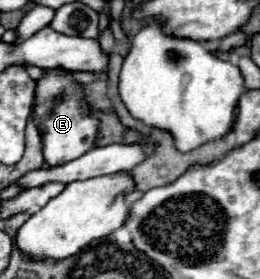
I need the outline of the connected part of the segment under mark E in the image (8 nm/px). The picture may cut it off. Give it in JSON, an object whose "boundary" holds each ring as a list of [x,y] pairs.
{"boundary":[[[50,68],[36,80],[32,122],[42,136],[42,154],[50,166],[60,166],[80,158],[96,146],[98,118],[92,116],[84,98],[84,86],[64,68]]]}

